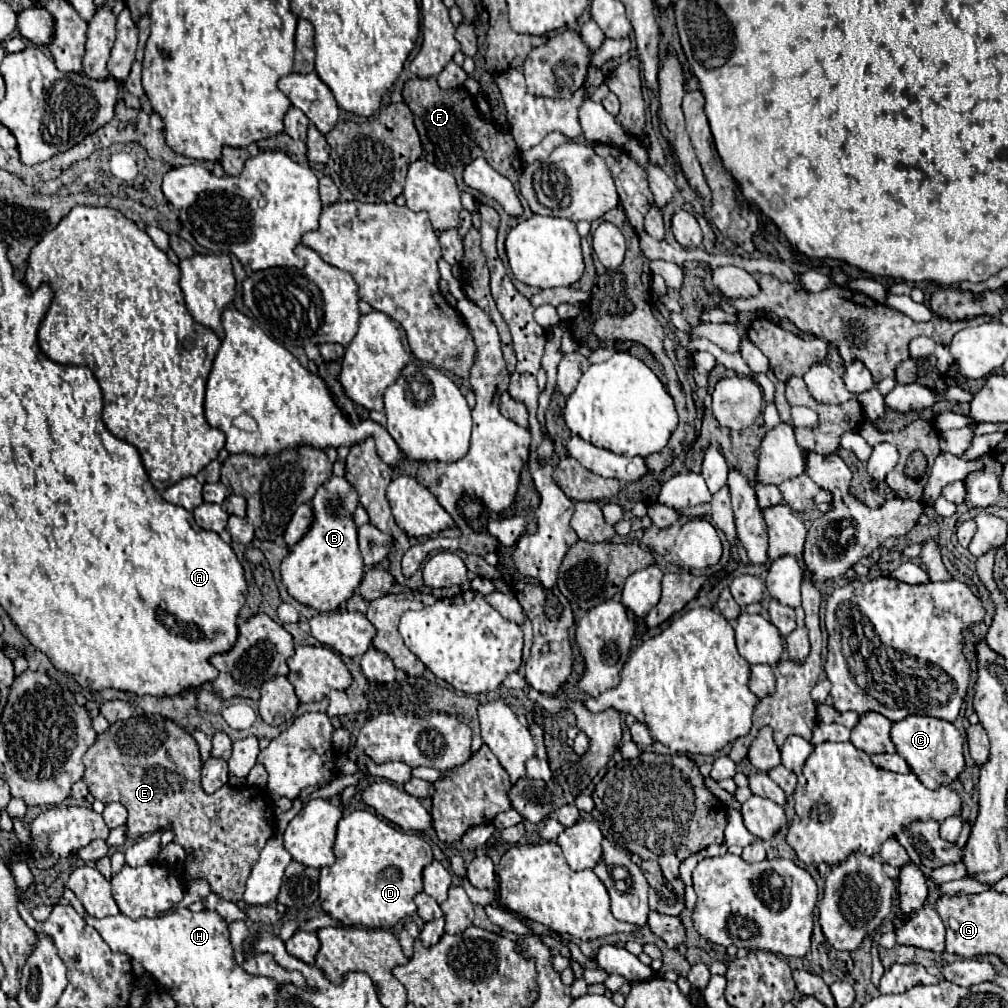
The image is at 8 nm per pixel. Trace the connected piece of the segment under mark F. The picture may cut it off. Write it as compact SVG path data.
M414 77L414 79L408 79L406 85L404 85L404 101L406 105L410 107L412 115L414 115L414 123L416 123L416 129L418 129L418 135L422 139L422 149L424 149L424 159L430 161L432 165L438 165L440 169L446 169L448 173L452 173L456 177L456 183L458 183L458 189L460 191L468 191L470 195L478 195L474 197L478 203L484 203L484 205L490 205L498 211L500 215L500 227L498 227L498 255L504 263L508 263L506 259L506 253L504 253L504 241L506 241L506 235L512 227L516 227L518 219L516 217L510 217L508 213L504 213L504 209L480 195L478 191L470 189L464 185L462 181L462 171L464 167L474 159L474 157L486 157L490 163L492 163L492 151L494 151L494 169L508 177L514 187L518 187L518 179L522 175L522 159L520 159L520 151L516 149L514 141L510 135L502 133L494 123L488 123L486 119L482 119L482 115L478 113L472 97L466 93L466 89L462 87L456 87L456 89L446 89L442 91L436 83L434 77L428 77L428 79L420 79L420 77Z

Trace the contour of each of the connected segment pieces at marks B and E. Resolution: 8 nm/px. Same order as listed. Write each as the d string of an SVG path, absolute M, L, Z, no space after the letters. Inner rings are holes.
M332 475L324 485L318 487L312 499L314 523L310 531L282 561L280 573L288 593L302 605L308 605L320 613L334 611L340 603L346 603L362 581L364 563L358 551L358 531L352 519L356 507L358 493L354 487L344 477Z
M134 715L126 721L112 723L102 735L98 735L96 743L84 755L84 777L82 781L88 785L90 795L102 801L104 805L112 801L120 801L126 811L126 837L140 839L142 835L154 833L162 827L170 827L174 831L174 843L182 845L188 851L194 851L196 857L186 859L186 871L190 877L202 877L210 883L212 891L222 899L232 903L242 901L246 879L252 871L252 865L258 861L258 853L266 845L266 841L274 833L274 801L270 795L260 793L254 787L232 787L224 785L220 791L206 795L200 787L200 753L198 745L190 733L178 727L170 719L154 717L154 715Z

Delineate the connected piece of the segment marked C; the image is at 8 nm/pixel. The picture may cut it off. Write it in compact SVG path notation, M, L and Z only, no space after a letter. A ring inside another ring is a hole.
M910 715L892 725L890 739L896 745L896 753L906 759L906 763L912 767L918 779L930 789L938 789L938 785L950 785L964 769L962 735L950 721Z

